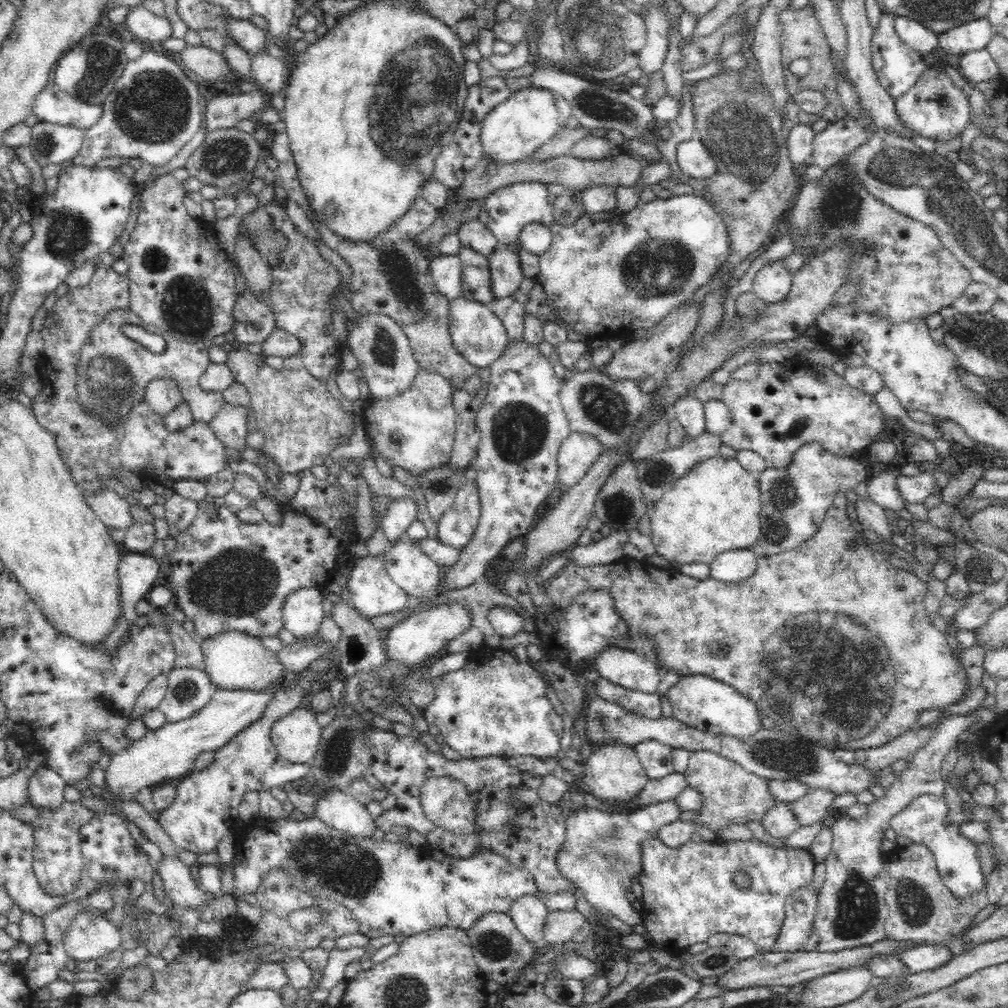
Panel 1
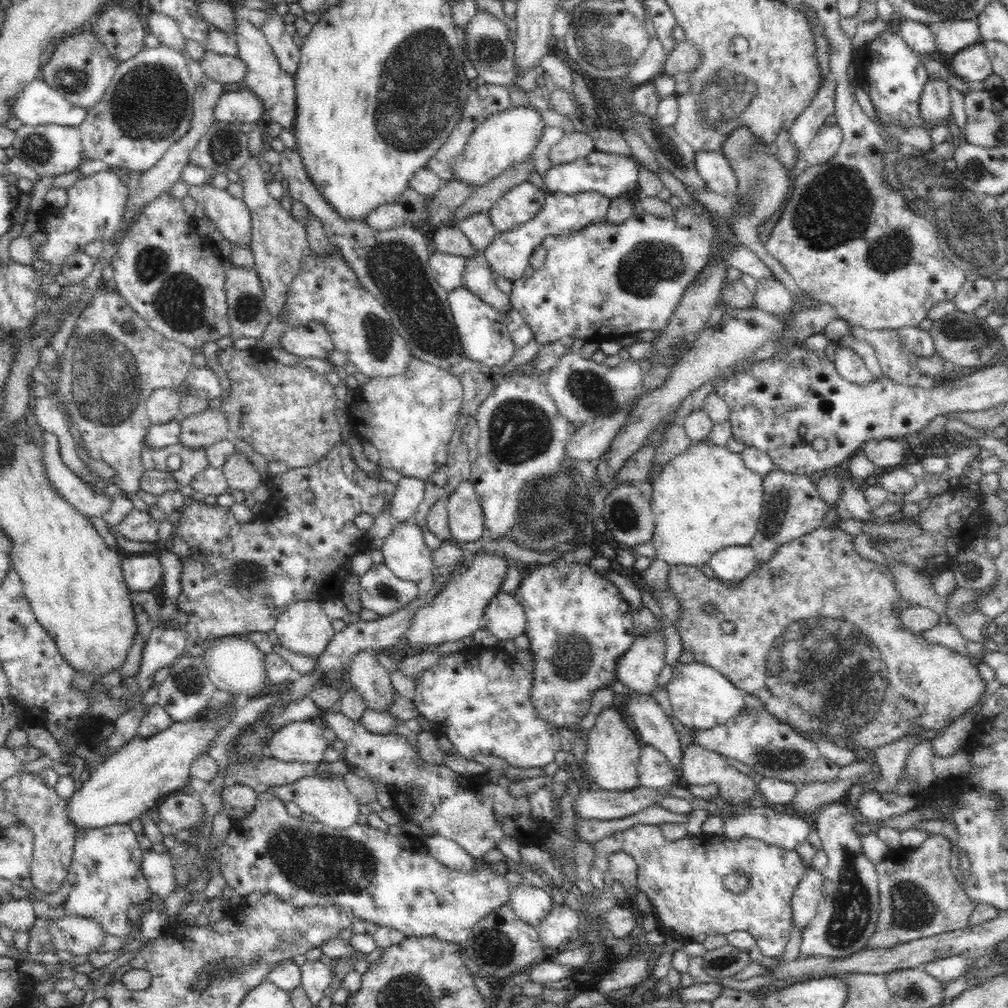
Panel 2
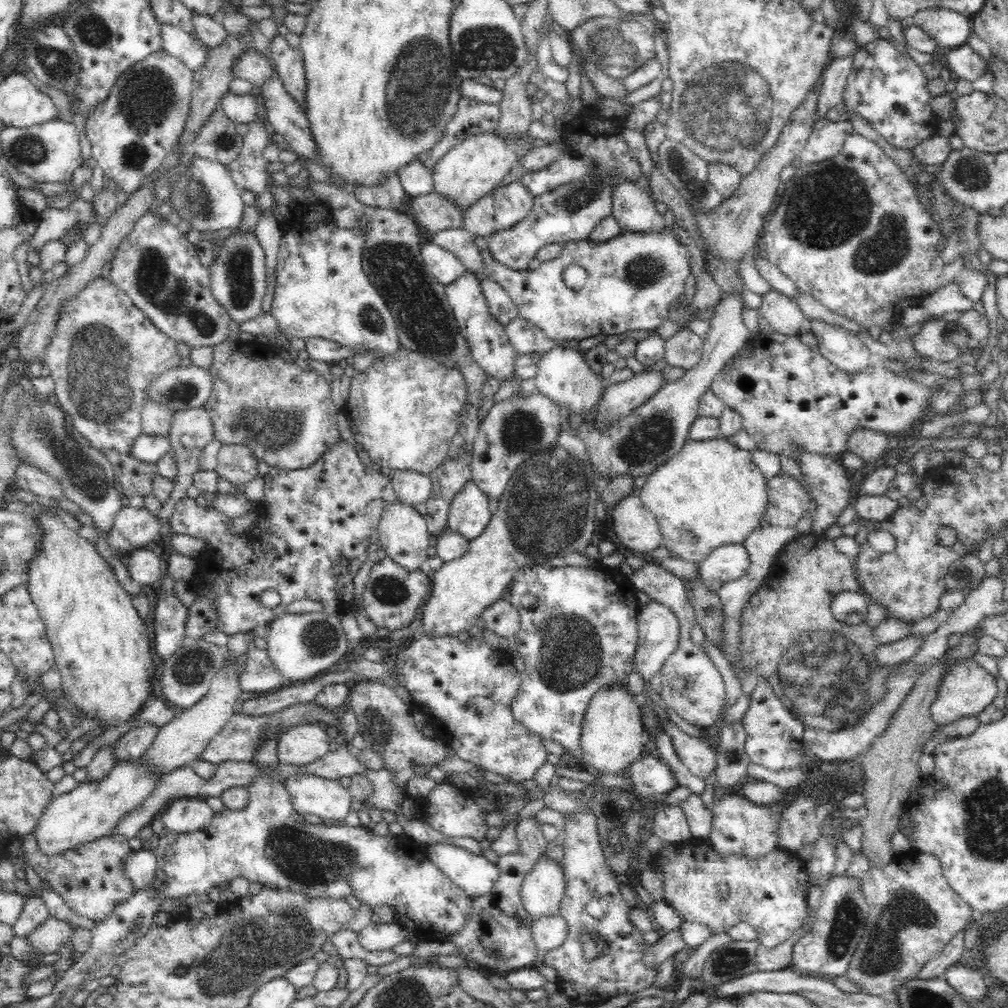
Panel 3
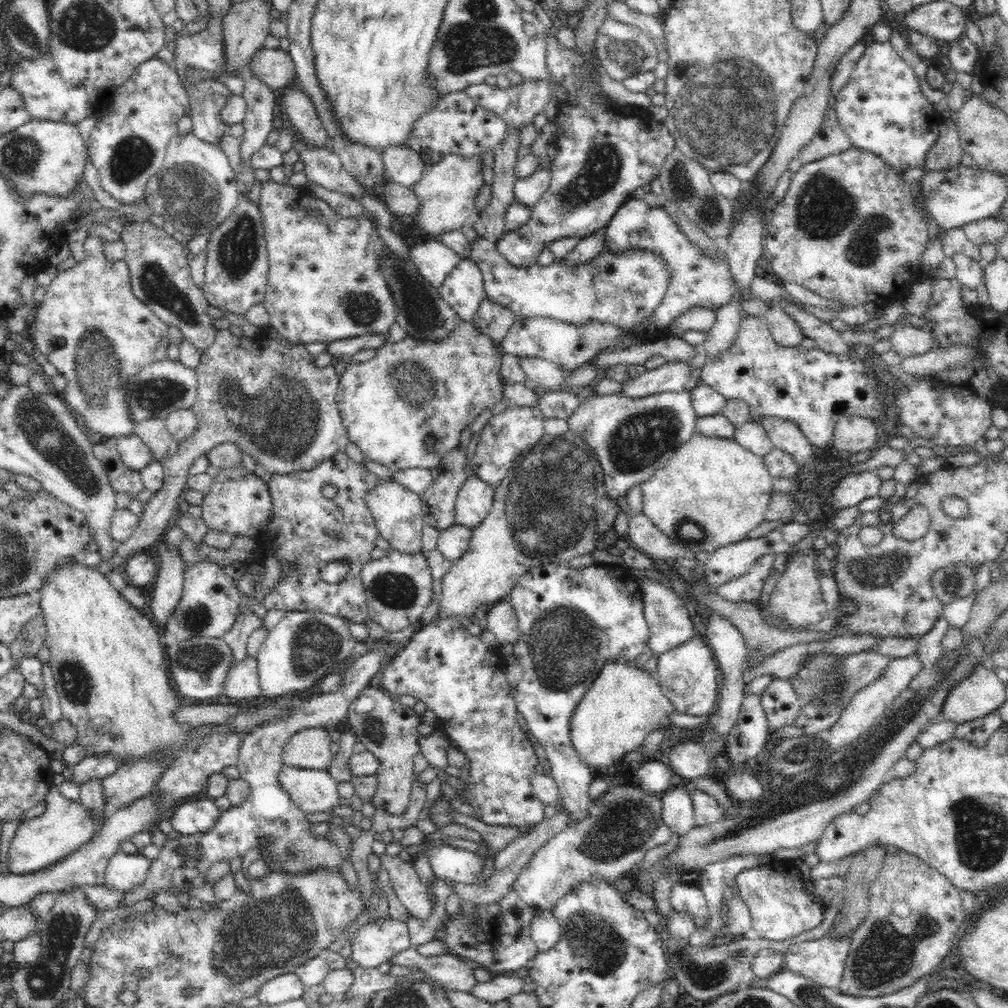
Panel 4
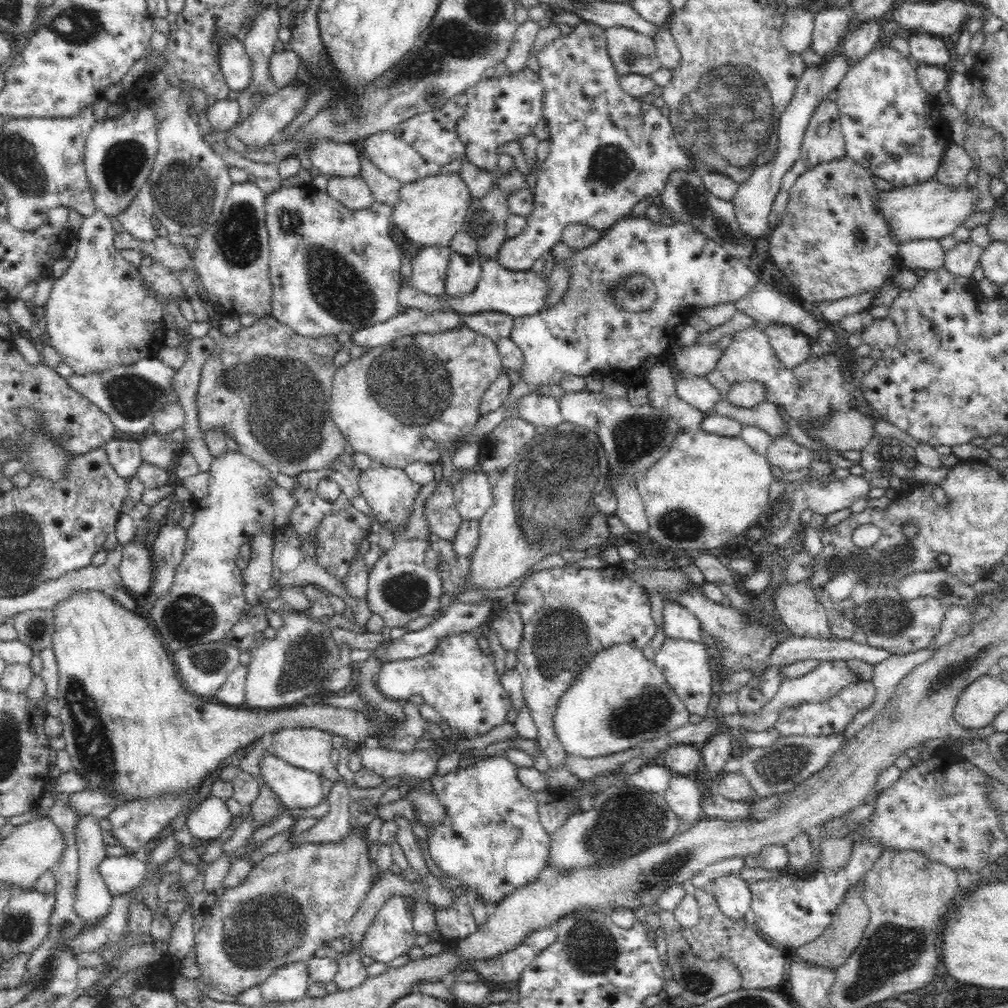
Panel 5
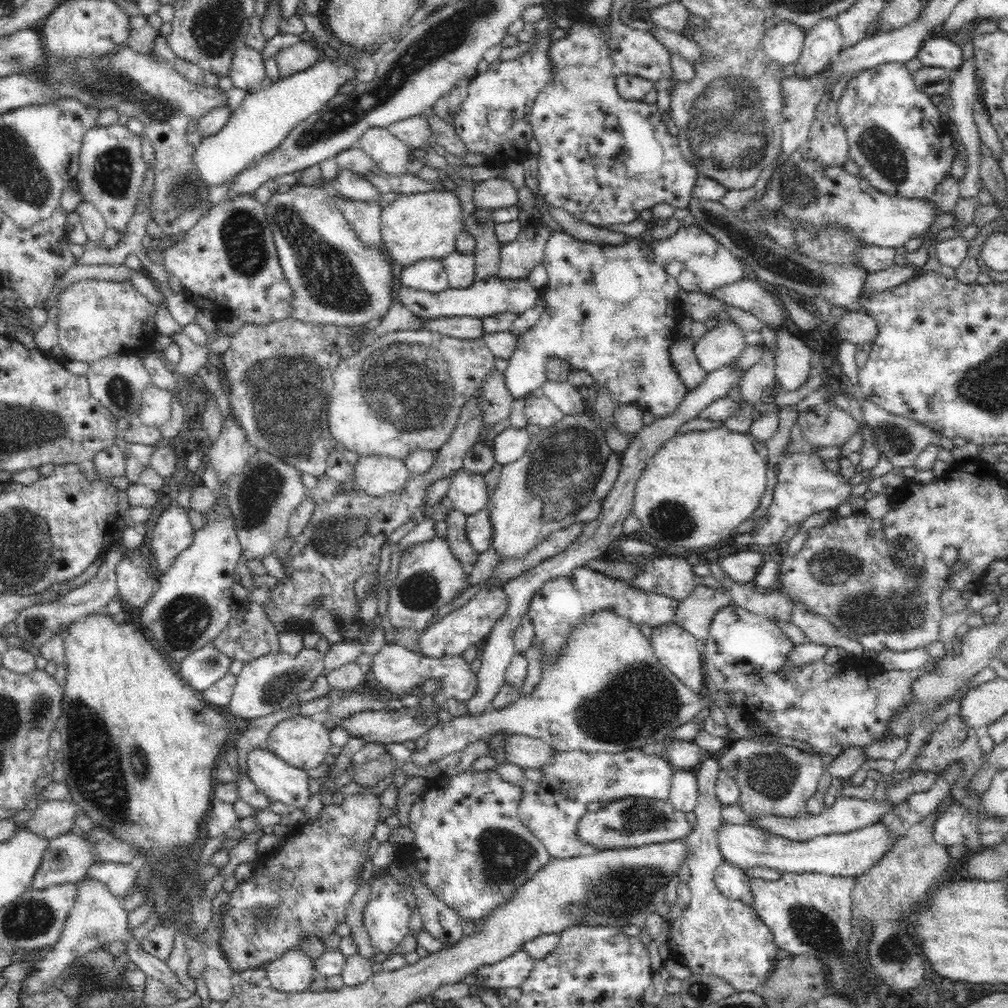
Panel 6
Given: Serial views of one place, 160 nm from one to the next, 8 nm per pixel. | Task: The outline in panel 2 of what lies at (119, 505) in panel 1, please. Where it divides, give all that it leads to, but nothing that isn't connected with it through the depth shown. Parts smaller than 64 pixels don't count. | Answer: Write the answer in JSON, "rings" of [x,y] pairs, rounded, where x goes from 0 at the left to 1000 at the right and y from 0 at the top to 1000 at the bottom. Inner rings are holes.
{"rings":[[[43,428],[42,437],[46,447],[46,467],[52,483],[60,487],[60,491],[85,513],[102,513],[109,507],[113,502],[111,493],[104,489],[104,486],[97,487],[87,479],[83,479],[61,456],[58,434]]]}

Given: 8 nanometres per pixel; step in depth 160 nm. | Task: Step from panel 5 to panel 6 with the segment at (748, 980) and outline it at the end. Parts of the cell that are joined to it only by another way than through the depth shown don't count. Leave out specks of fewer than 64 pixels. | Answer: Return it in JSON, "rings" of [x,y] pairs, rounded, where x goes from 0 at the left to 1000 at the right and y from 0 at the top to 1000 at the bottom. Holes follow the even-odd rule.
{"rings":[[[706,748],[697,751],[695,763],[689,768],[692,784],[688,807],[690,816],[680,831],[682,858],[686,865],[682,876],[687,891],[683,903],[679,903],[667,919],[667,933],[663,938],[669,949],[687,965],[714,969],[730,983],[749,983],[764,970],[764,964],[771,958],[773,940],[760,917],[750,908],[744,893],[737,896],[719,891],[708,878],[709,863],[720,855],[712,835],[717,798],[712,794],[709,778],[714,765],[712,748]]]}

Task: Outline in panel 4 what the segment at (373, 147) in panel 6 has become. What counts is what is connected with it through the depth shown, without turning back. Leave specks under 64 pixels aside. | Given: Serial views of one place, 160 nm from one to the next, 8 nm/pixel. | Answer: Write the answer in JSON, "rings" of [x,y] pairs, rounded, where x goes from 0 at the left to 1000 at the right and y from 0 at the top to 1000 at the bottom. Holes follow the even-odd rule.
{"rings":[[[387,146],[377,151],[386,179],[403,187],[410,185],[419,177],[424,166],[417,153],[403,146]]]}

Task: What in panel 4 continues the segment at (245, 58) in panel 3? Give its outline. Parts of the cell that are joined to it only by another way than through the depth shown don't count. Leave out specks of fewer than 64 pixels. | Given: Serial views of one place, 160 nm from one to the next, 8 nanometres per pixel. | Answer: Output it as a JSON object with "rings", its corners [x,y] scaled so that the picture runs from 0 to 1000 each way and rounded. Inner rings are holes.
{"rings":[[[260,47],[245,63],[254,79],[275,90],[284,87],[295,77],[289,56],[278,48]]]}

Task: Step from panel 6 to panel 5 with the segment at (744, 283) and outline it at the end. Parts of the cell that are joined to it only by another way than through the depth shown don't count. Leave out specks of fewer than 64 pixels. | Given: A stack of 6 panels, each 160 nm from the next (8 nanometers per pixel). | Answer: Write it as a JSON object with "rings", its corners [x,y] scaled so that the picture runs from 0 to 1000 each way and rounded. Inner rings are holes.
{"rings":[[[751,280],[738,296],[730,298],[731,308],[742,312],[756,321],[781,321],[810,338],[815,325],[808,313],[796,303],[774,291],[770,285]]]}

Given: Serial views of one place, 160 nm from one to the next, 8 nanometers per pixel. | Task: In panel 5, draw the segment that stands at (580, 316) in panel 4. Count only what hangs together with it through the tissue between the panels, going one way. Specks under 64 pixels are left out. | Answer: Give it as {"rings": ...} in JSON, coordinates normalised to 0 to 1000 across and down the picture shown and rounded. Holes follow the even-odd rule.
{"rings":[[[474,253],[477,264],[477,276],[468,291],[461,295],[443,295],[443,302],[447,308],[457,312],[472,312],[480,308],[492,308],[495,311],[505,312],[507,314],[517,316],[526,313],[544,308],[541,296],[545,289],[545,280],[542,274],[535,274],[527,266],[522,268],[504,268],[493,256],[481,256]],[[625,272],[617,276],[613,284],[607,288],[607,299],[617,309],[632,311],[642,309],[649,302],[652,295],[651,283],[640,272]]]}

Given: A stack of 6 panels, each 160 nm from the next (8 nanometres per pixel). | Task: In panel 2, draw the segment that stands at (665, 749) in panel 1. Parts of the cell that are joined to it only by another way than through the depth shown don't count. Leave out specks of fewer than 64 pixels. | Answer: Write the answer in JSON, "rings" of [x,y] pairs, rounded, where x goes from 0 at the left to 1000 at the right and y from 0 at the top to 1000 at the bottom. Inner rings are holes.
{"rings":[[[637,737],[632,760],[635,779],[643,782],[657,782],[670,776],[677,766],[651,741]]]}

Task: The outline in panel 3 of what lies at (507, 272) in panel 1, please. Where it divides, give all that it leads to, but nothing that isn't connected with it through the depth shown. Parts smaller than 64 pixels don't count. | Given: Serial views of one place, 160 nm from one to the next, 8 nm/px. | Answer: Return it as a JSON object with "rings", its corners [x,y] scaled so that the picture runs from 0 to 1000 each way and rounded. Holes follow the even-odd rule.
{"rings":[[[580,106],[559,129],[561,142],[570,155],[584,155],[590,163],[588,174],[576,180],[559,183],[530,195],[529,206],[514,223],[492,229],[484,236],[484,249],[490,259],[508,268],[520,268],[535,246],[544,241],[560,241],[584,236],[585,231],[603,212],[608,212],[607,187],[613,177],[633,179],[633,158],[617,136],[619,119],[608,119]]]}

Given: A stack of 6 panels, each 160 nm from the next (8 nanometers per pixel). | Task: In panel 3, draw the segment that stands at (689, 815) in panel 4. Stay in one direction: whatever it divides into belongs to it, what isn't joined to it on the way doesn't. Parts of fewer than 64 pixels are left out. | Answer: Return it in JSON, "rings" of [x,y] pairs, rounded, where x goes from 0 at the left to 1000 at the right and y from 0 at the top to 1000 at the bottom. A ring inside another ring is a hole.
{"rings":[[[675,799],[661,800],[648,812],[646,827],[650,833],[662,836],[679,835],[688,827]]]}

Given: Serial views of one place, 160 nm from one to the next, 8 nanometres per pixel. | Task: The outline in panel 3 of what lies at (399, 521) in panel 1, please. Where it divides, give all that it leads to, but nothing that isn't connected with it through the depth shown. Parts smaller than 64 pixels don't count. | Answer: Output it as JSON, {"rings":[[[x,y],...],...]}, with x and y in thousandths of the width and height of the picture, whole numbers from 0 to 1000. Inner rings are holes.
{"rings":[[[394,467],[388,478],[398,500],[413,503],[426,496],[429,487],[426,470]]]}

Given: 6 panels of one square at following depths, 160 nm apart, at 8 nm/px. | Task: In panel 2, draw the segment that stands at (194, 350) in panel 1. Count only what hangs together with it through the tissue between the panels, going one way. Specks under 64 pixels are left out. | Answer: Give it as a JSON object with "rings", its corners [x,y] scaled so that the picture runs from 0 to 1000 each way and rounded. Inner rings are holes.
{"rings":[[[95,289],[88,303],[78,312],[71,331],[66,337],[60,363],[55,362],[46,369],[50,378],[58,379],[63,397],[67,401],[71,416],[85,439],[85,444],[89,447],[89,453],[101,456],[113,464],[117,472],[111,474],[111,478],[127,490],[135,491],[140,486],[139,474],[144,468],[140,460],[140,447],[150,423],[144,401],[151,388],[156,385],[175,387],[181,395],[178,403],[178,411],[181,414],[200,411],[210,405],[208,396],[188,389],[184,381],[187,370],[194,365],[190,358],[192,352],[188,343],[170,338],[149,325],[145,317],[137,313],[119,291]],[[123,319],[131,319],[135,324],[134,329],[123,329],[121,327]]]}

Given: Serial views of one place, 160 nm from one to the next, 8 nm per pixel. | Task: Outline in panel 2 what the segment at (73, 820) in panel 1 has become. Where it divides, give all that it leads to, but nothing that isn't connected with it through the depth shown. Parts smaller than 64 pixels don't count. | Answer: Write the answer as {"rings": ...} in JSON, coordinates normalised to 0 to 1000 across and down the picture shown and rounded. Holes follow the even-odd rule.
{"rings":[[[19,766],[1,776],[6,796],[3,804],[17,810],[17,815],[33,827],[33,849],[30,867],[34,880],[41,887],[54,887],[66,873],[72,856],[72,841],[76,821],[68,813],[66,794],[60,792],[55,781],[46,781],[42,771],[34,767]]]}

